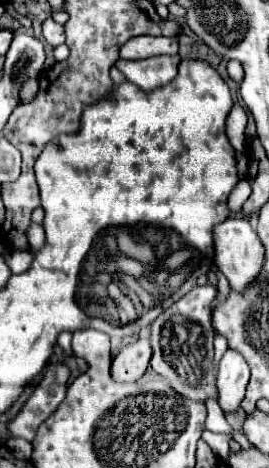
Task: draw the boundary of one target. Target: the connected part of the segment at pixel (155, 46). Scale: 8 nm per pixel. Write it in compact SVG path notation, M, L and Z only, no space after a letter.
M137 36L127 40L121 48L121 58L125 60L139 60L139 58L149 58L149 56L159 56L159 54L177 54L179 44L175 38L165 38L165 36Z

